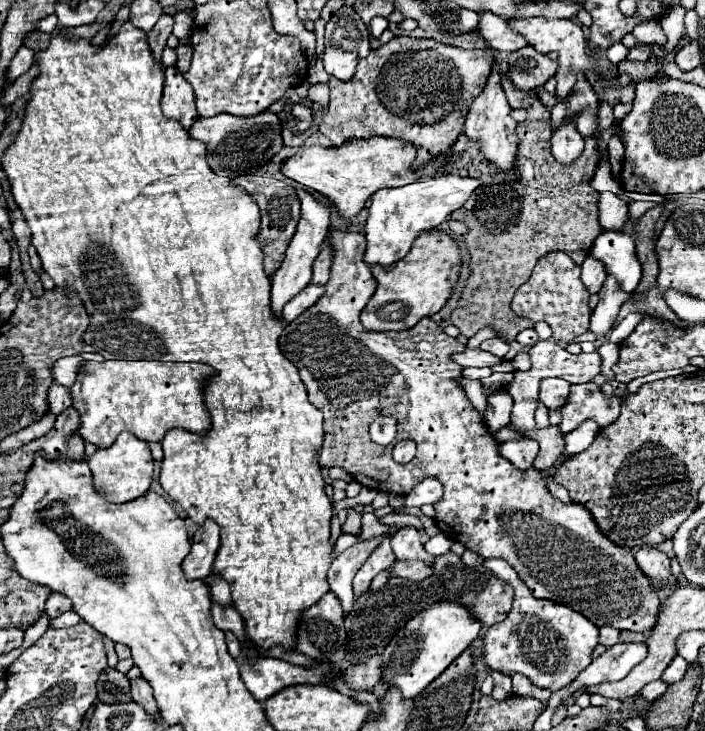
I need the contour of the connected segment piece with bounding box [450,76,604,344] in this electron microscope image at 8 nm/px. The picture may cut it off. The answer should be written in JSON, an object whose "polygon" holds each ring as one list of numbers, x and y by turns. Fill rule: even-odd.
{"polygon":[[502,76,502,88,512,108,524,108,528,112,528,118,516,128,520,138,520,182,518,186,512,186,510,178,490,170,488,162,468,168,468,174,480,178,484,186,482,190,474,190,468,202,450,214,450,218,468,226,468,232,462,238,470,254,472,270,450,320,466,338,472,338,482,328,490,328,510,344,516,340,518,332,534,326,510,310,510,300,514,290,530,278,538,258,550,250,564,250,576,264,580,264,604,228,598,220,600,194,588,186,588,180,594,174,594,164,598,162,596,138,586,138,582,156,574,164,564,166,550,152,550,110,534,92,518,90,508,76]]}

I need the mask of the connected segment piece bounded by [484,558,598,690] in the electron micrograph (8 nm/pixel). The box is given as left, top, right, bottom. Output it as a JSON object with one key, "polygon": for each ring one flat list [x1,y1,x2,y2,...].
{"polygon":[[488,558,484,560,484,568,488,568,496,578,514,588,514,602,506,620,492,624,486,632,486,664,494,670,500,670,502,674,520,672,528,676,532,684,548,690,560,690,570,684,592,662,590,654,598,644,598,628,590,624,582,614,564,604,534,598,516,570,504,560]]}

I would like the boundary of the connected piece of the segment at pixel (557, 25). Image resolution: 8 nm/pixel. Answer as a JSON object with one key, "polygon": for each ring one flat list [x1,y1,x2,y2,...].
{"polygon":[[514,18,510,20,512,28,526,36,528,44,534,46,534,50,546,54,546,52,558,52,558,70,556,70,556,96,562,100,570,94,572,86,576,84,578,74,588,74,598,66,598,54,582,42,582,30,574,20,546,20,546,18]]}

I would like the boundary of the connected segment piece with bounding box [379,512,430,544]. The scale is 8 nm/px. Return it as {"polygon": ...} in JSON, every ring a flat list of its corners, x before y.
{"polygon":[[393,512,380,518,379,521,380,523,386,525,396,525,398,526,398,528,403,528,404,526,414,526,415,528,420,530,421,540,423,544,425,544,430,538,424,531,420,519,415,515]]}

